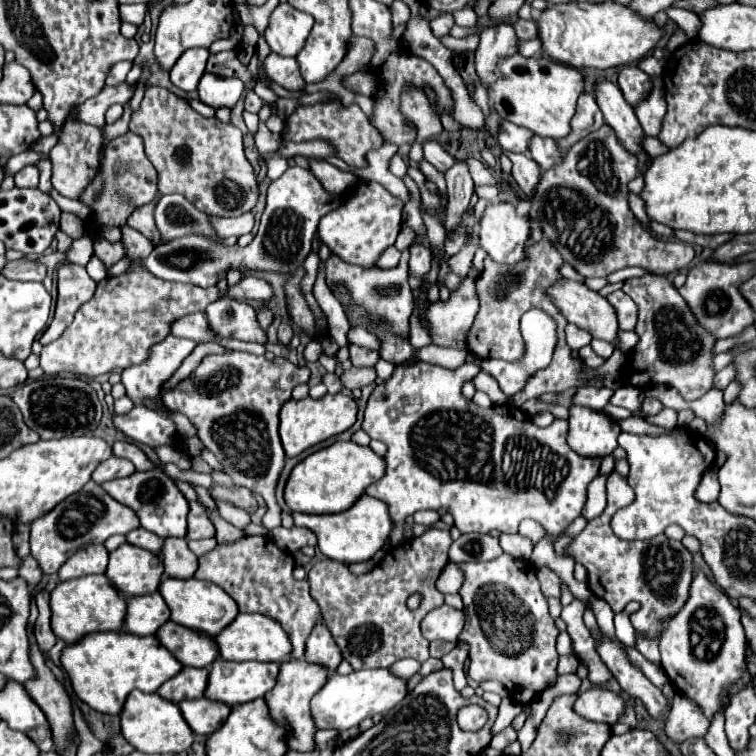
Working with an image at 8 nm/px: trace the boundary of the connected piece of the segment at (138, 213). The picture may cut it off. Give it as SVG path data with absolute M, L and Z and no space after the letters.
M158 192L153 202L137 208L127 220L127 225L141 232L151 241L153 246L166 243L166 241L162 239L154 220L154 208L159 198L161 198L161 194Z

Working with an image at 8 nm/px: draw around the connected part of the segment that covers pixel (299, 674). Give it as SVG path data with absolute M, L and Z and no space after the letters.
M303 658L287 660L287 662L281 664L277 686L271 692L265 694L267 706L271 710L271 718L277 724L285 726L287 736L289 736L289 748L293 748L297 752L313 752L313 750L317 750L317 744L315 744L317 726L313 726L311 698L321 690L321 686L325 686L327 676L329 676L329 670L325 670L325 666L321 666L321 664L311 664L311 662L305 662Z

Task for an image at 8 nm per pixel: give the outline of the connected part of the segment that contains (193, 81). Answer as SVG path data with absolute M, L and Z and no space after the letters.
M207 48L185 50L185 54L181 54L181 58L175 62L175 66L171 70L171 82L185 92L195 92L203 72L205 72L207 58L209 58Z

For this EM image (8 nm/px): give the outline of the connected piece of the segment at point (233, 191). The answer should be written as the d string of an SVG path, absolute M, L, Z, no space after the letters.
M149 86L129 130L145 140L145 154L159 174L161 194L181 194L209 216L239 216L249 212L259 196L253 166L243 154L241 130L217 118L203 118L173 92Z

